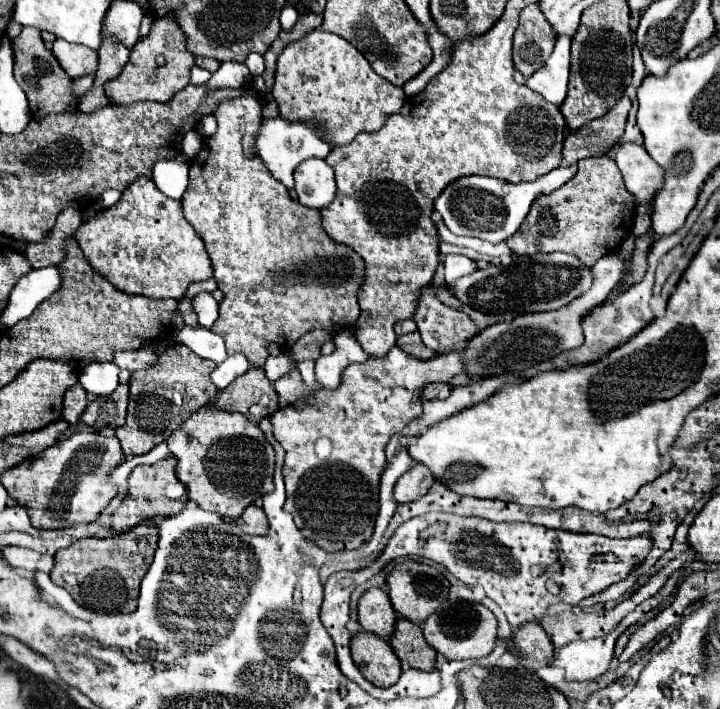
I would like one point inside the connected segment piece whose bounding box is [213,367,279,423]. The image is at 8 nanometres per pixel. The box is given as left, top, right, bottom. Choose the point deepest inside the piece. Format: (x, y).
(253, 395)

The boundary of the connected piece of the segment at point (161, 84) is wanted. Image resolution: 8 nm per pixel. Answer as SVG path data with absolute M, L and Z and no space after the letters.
M171 15L153 21L149 35L135 43L129 61L121 75L103 85L109 103L137 103L137 101L157 101L167 103L189 83L189 71L195 65L195 57L185 49L185 37Z

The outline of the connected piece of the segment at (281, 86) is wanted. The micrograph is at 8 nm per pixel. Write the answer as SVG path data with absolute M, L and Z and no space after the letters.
M321 29L309 31L283 49L277 59L271 95L283 119L321 123L327 129L327 139L335 145L351 143L361 131L373 133L381 129L389 115L399 113L405 103L403 89L379 77L347 39Z

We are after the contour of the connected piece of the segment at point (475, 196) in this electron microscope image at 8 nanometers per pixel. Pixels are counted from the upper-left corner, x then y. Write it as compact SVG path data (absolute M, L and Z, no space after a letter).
M577 165L569 167L557 167L551 173L539 177L537 181L531 183L507 183L501 179L493 177L483 177L483 175L469 175L469 177L459 177L453 183L449 183L443 193L437 197L437 211L441 213L445 225L457 233L457 235L471 235L479 237L491 243L501 243L507 241L523 223L523 219L529 213L531 203L537 199L537 195L551 193L565 185L577 171Z

